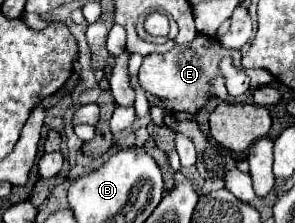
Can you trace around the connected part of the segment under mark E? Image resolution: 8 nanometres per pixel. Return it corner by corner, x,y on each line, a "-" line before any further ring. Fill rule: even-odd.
199,34
193,42
189,44
181,44
175,46
171,52
167,54
149,54
143,58
141,70
139,70
139,84
141,88
145,88
147,92
163,98
167,102
169,112
199,112
205,104
205,100
209,96
219,96
225,102
231,102
223,80
217,74
217,64
221,62
221,58
231,56
233,64
241,70
241,54
237,50
227,50
223,46
219,46
213,38
-
217,84
217,92
213,92
213,86

